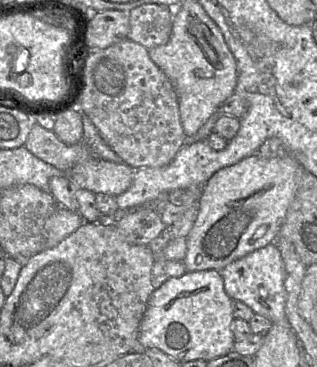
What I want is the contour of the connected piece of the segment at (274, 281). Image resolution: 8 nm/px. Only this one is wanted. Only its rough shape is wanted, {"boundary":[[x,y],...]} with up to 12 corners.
{"boundary":[[274,242],[221,269],[226,293],[273,323],[286,315]]}

